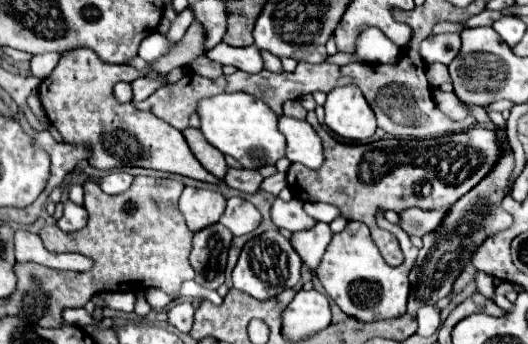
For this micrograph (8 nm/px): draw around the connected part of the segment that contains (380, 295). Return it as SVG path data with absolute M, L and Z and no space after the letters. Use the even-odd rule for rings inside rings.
M378 210L376 220L382 220L384 230L392 232L398 238L400 248L404 252L402 266L398 266L398 268L388 266L384 262L378 246L372 242L368 226L362 222L350 222L350 224L346 224L346 228L342 232L332 236L332 242L328 244L326 254L316 270L316 276L322 282L326 294L340 306L340 310L362 322L396 318L406 312L406 300L408 300L408 292L410 292L408 274L418 256L418 248L412 246L408 234L404 230L400 230L396 224L390 224L384 218L382 210Z

